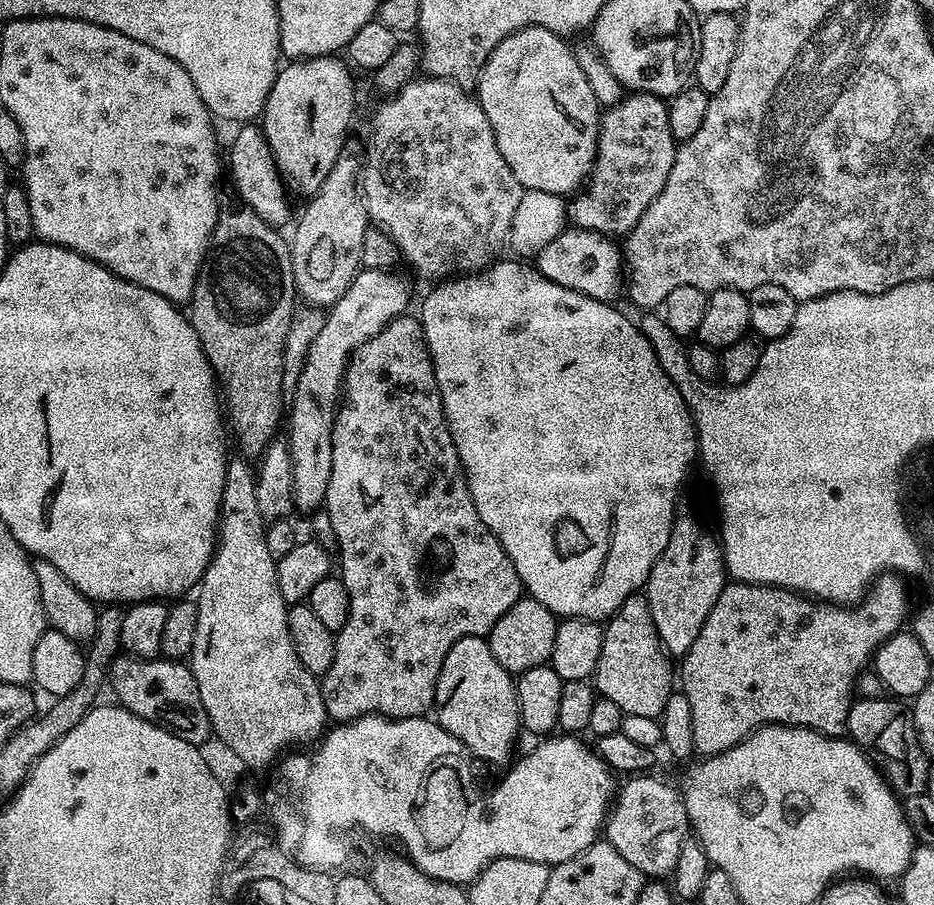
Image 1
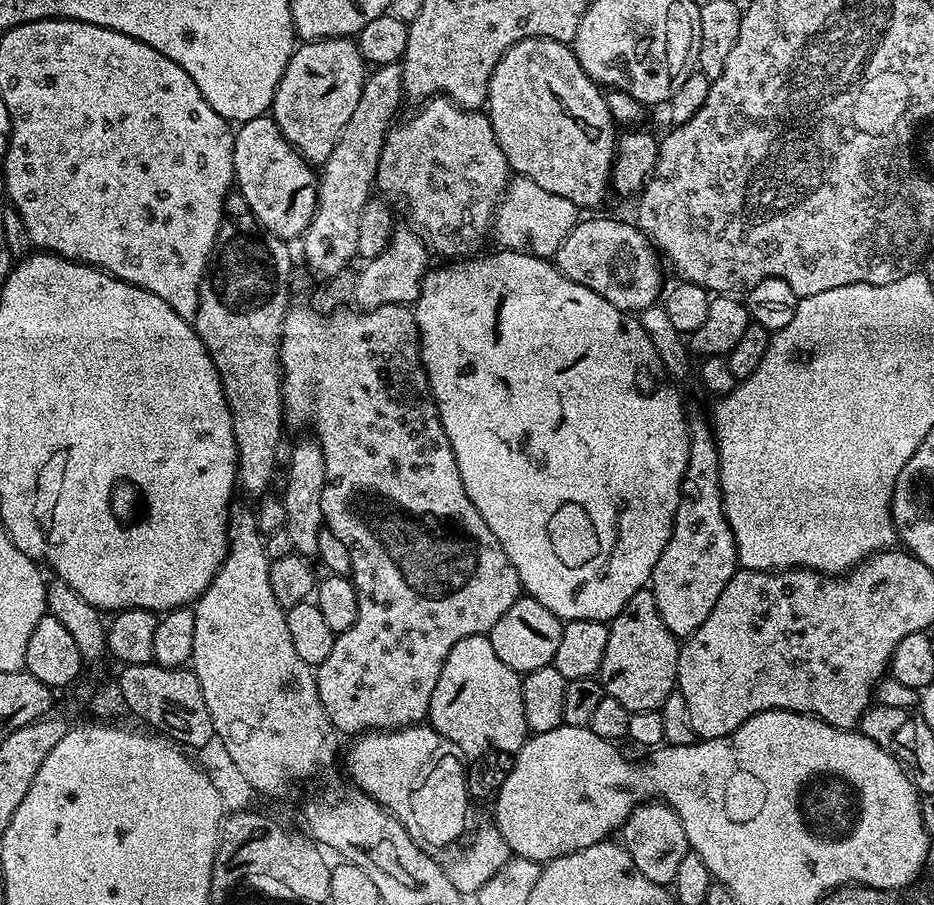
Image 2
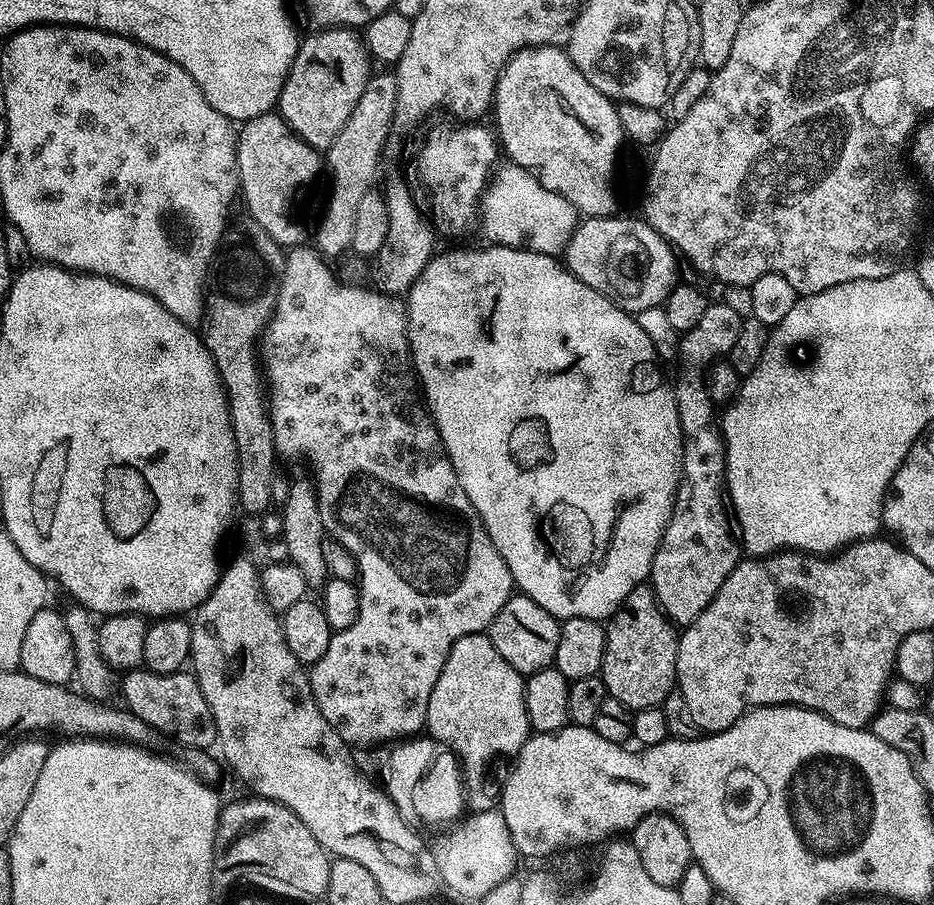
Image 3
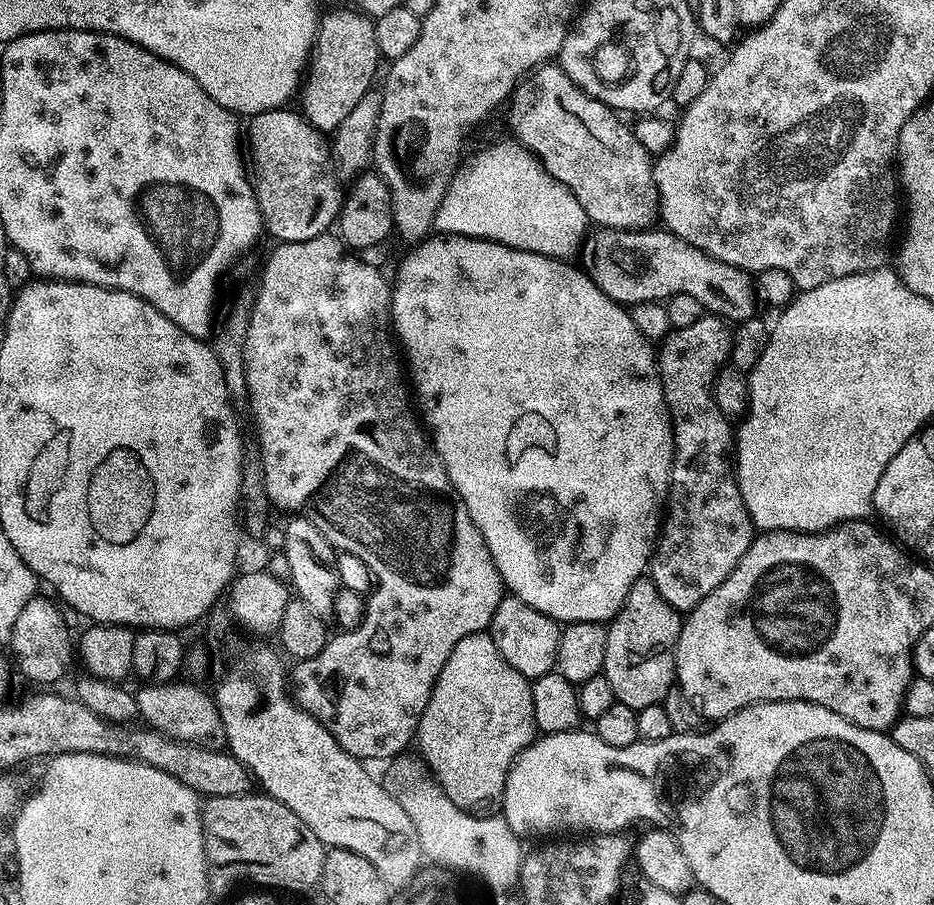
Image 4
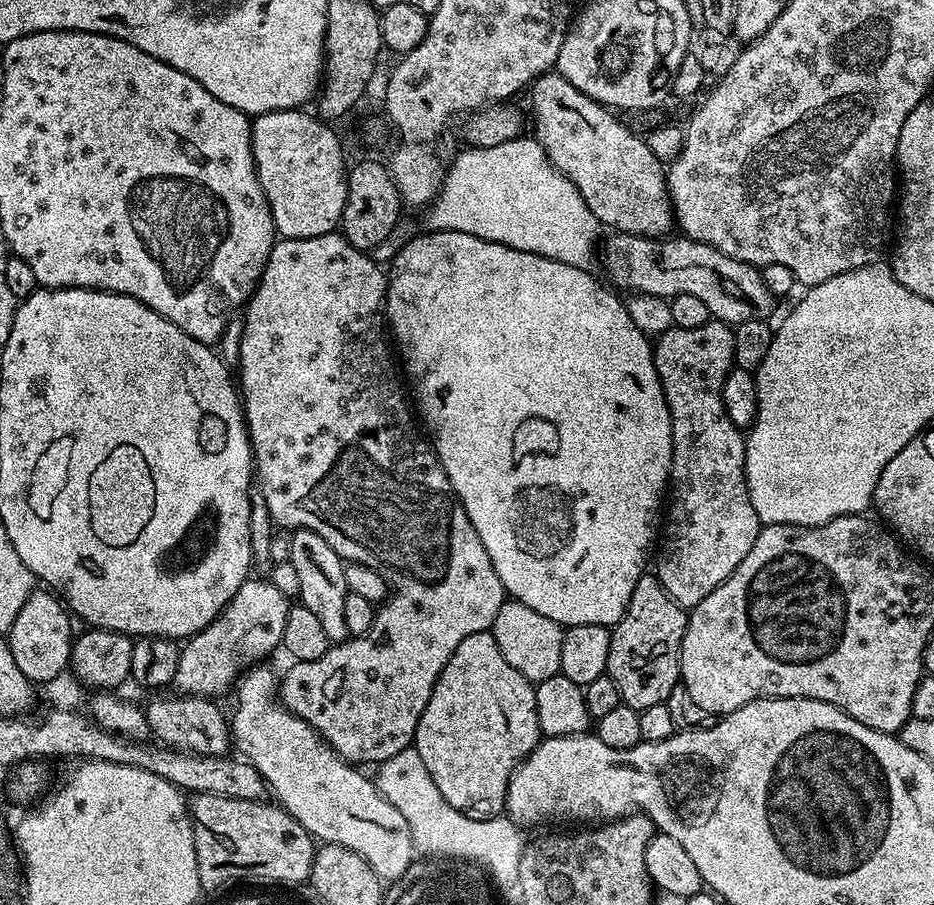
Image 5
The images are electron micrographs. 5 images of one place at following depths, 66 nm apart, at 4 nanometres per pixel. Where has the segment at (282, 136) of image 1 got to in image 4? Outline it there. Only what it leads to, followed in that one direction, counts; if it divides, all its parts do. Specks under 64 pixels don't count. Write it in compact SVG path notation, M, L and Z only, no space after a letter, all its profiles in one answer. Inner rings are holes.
M338 10L319 17L316 41L298 92L298 108L304 119L325 134L335 133L342 118L358 106L362 94L373 91L372 79L376 76L376 67L382 64L378 38L374 38L375 23L359 10Z

